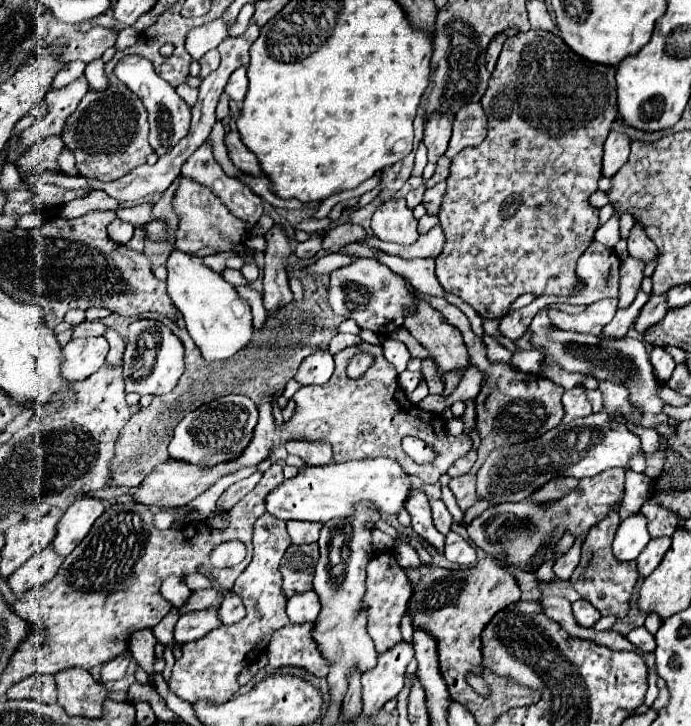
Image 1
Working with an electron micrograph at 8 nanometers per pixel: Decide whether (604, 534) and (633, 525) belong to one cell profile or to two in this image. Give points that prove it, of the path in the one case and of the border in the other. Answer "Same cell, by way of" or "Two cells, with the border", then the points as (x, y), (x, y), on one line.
Two cells, with the border (621, 520), (617, 532), (615, 533), (614, 541), (612, 544), (614, 556), (621, 561), (636, 560)

